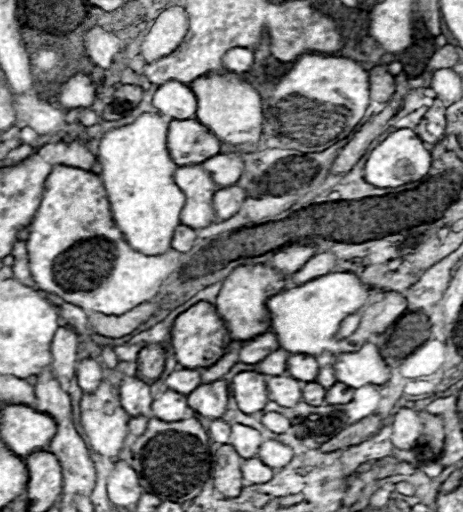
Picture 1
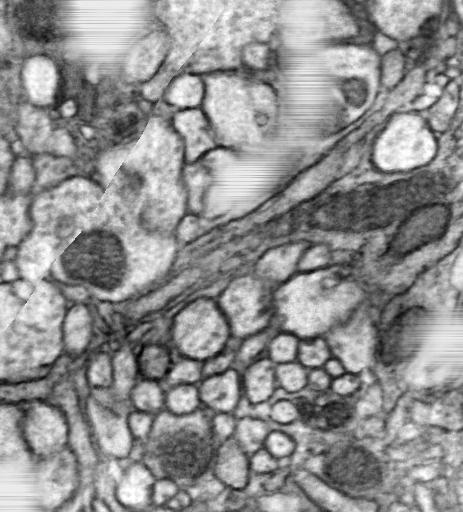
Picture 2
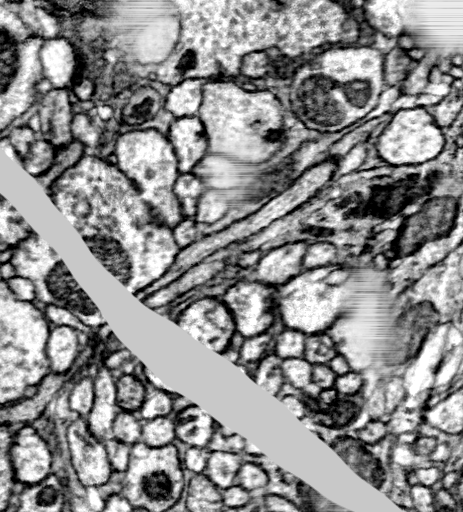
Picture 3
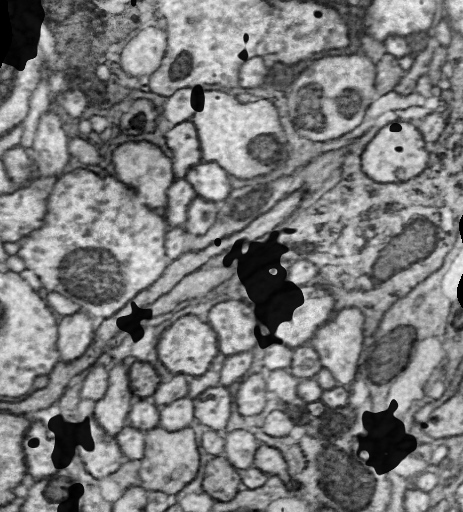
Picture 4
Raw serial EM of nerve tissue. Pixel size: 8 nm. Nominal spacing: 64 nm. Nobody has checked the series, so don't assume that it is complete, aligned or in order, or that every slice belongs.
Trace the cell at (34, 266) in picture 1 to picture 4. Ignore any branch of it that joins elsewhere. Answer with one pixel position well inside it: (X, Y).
(100, 250)

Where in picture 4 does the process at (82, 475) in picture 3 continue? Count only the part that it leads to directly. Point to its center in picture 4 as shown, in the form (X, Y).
(101, 455)

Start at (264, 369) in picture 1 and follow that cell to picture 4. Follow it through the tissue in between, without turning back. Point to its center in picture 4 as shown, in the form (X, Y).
(277, 357)

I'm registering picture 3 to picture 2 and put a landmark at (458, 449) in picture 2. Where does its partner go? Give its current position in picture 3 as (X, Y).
(457, 453)

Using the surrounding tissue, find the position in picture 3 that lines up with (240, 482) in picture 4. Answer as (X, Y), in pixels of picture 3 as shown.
(221, 502)

